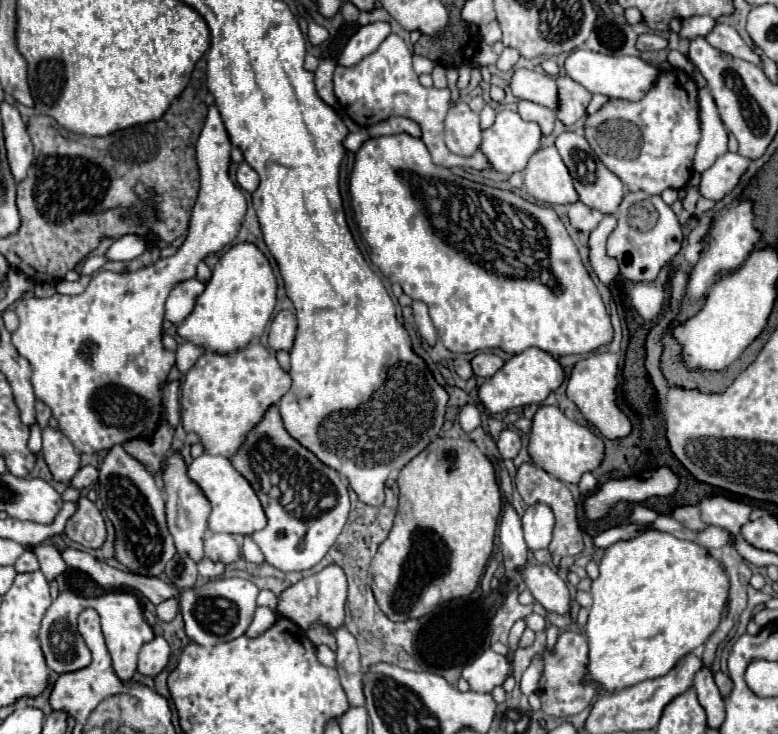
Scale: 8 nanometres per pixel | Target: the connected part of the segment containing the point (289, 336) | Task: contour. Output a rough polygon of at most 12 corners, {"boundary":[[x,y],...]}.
{"boundary":[[280,311],[270,325],[268,345],[290,351],[296,335],[292,311]]}

